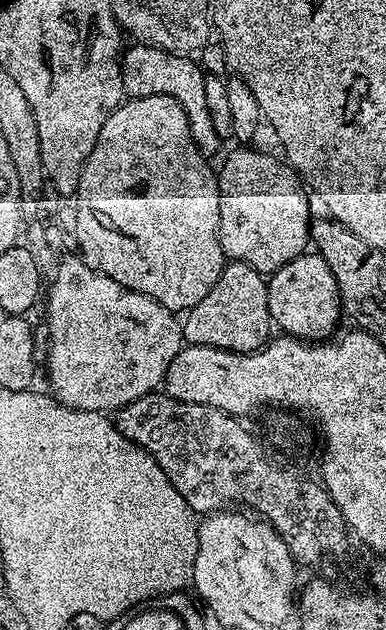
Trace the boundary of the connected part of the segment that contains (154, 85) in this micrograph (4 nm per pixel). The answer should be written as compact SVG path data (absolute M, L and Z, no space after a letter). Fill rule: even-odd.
M133 44L133 49L125 48L120 63L120 74L124 84L124 92L129 98L149 97L150 95L166 95L186 111L186 119L190 123L190 131L198 151L209 159L222 145L218 131L214 131L214 122L210 119L210 107L206 107L205 70L202 71L192 62L193 58L179 53L167 53L165 49L156 49L153 45Z

